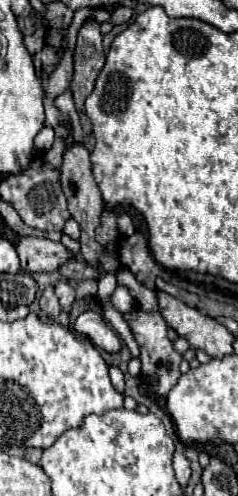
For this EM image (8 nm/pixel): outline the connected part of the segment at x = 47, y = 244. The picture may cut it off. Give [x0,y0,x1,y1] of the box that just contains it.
[17,237,73,273]

